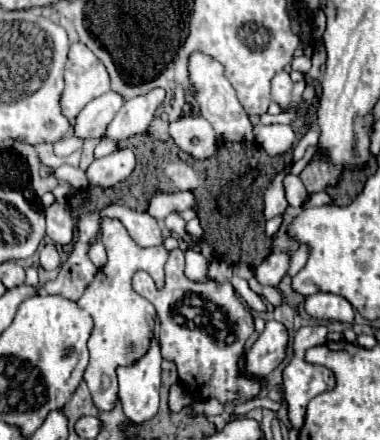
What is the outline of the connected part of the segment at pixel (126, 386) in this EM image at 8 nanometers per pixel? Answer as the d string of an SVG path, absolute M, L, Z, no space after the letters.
M150 339L150 349L134 365L118 367L118 397L124 407L124 415L132 423L150 421L158 413L158 395L160 395L160 345L158 339Z

